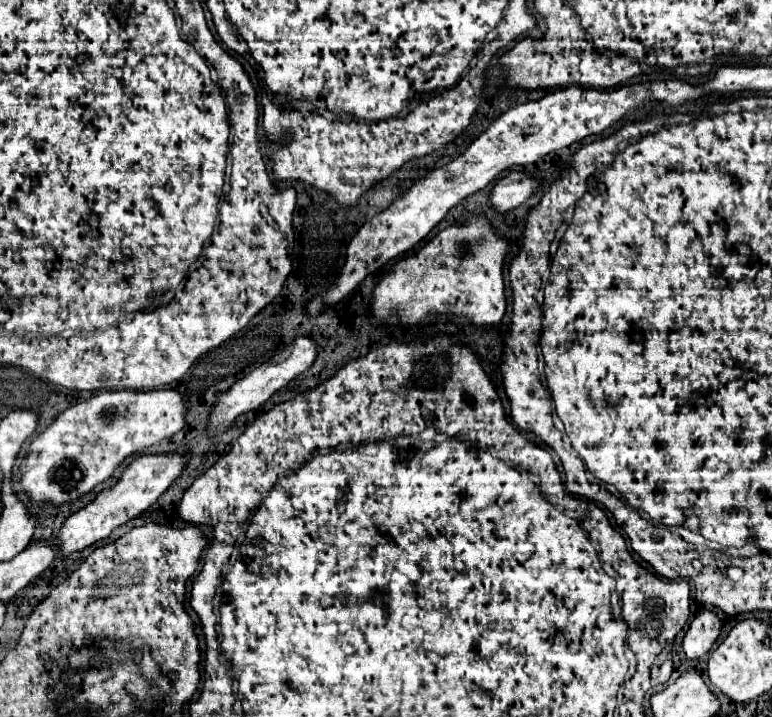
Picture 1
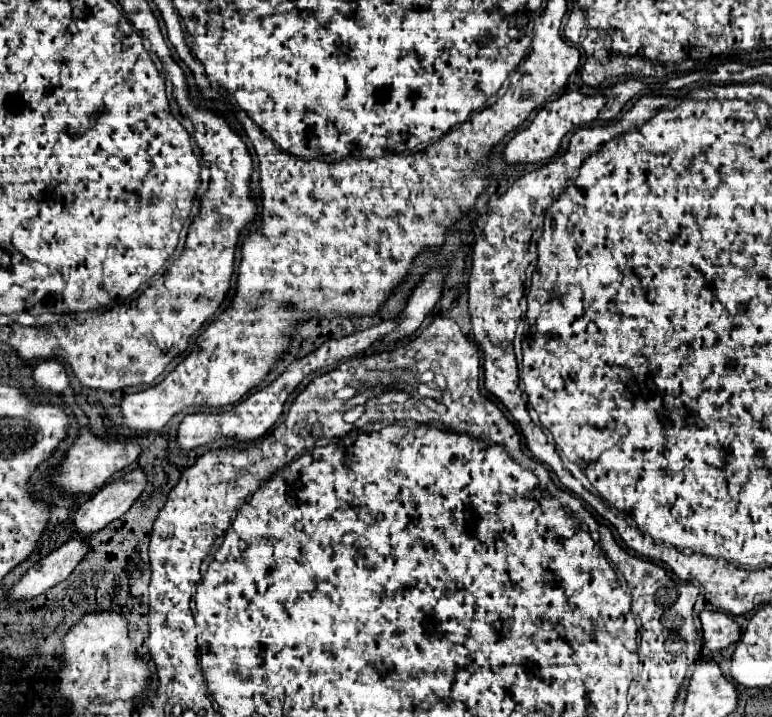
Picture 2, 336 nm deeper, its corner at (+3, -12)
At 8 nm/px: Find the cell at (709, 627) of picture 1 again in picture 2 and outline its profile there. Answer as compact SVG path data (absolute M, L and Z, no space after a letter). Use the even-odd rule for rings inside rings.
M703 611L699 617L701 617L701 627L703 627L705 649L721 651L739 641L741 637L739 625L727 613Z

